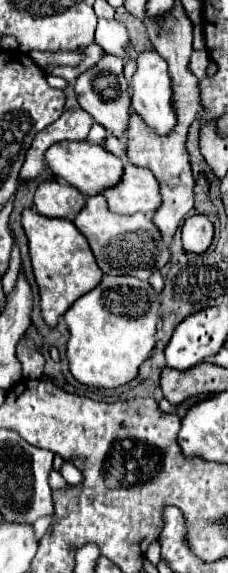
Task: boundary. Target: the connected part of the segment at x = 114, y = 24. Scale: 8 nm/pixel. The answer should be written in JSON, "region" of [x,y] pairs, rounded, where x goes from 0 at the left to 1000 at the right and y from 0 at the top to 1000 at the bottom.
{"region":[[[434,35],[417,73],[487,98],[557,105],[557,84],[575,80],[575,66],[557,49],[513,35]]]}

